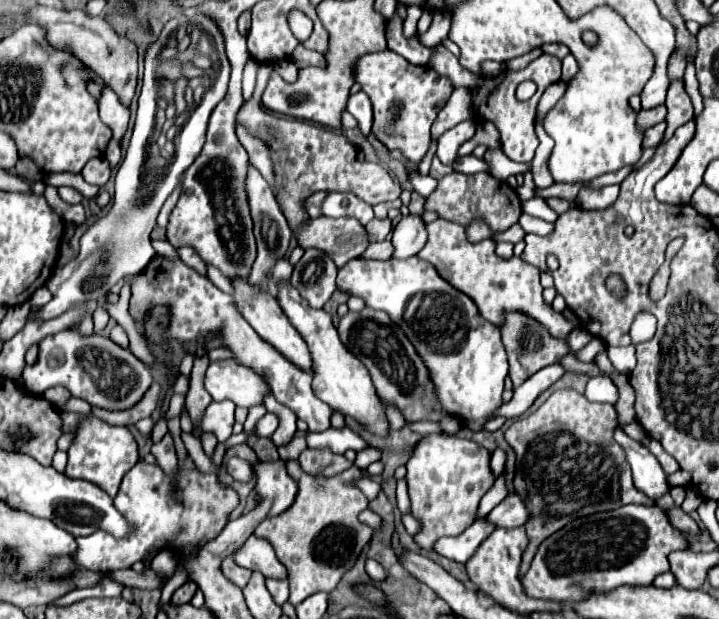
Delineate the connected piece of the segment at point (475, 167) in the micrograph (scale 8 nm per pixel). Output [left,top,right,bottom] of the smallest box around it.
[453,155,489,175]

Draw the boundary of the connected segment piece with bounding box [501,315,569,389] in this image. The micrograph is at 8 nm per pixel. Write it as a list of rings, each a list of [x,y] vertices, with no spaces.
[[[511,315],[509,317],[509,327],[501,327],[503,335],[503,345],[509,355],[509,375],[513,381],[513,389],[523,385],[533,373],[539,369],[557,363],[563,353],[569,353],[567,345],[563,339],[553,339],[539,323],[533,323],[533,319],[525,319],[523,315]]]

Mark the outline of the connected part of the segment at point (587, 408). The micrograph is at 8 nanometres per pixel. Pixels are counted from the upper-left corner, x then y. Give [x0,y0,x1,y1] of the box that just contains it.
[505,387,653,575]

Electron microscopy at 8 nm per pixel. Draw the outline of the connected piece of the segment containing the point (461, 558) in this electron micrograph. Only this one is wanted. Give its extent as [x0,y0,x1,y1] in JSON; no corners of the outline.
[433,519,495,563]

